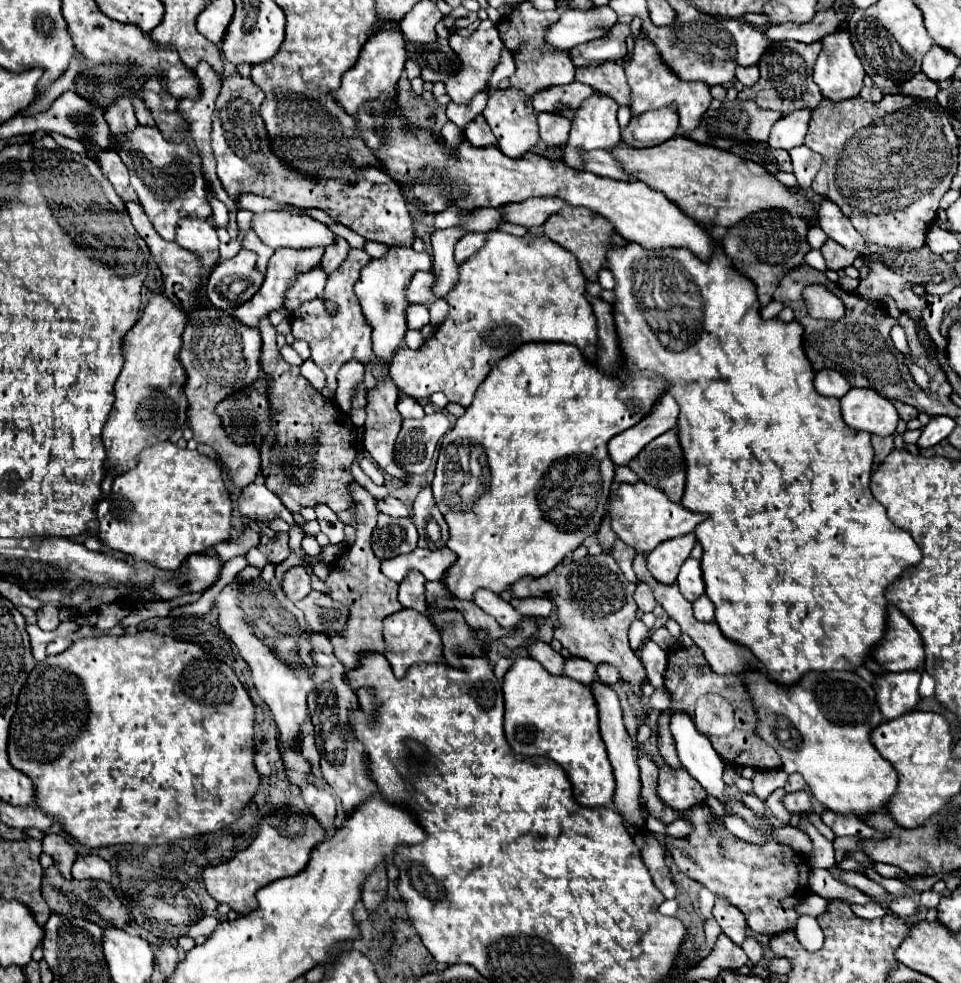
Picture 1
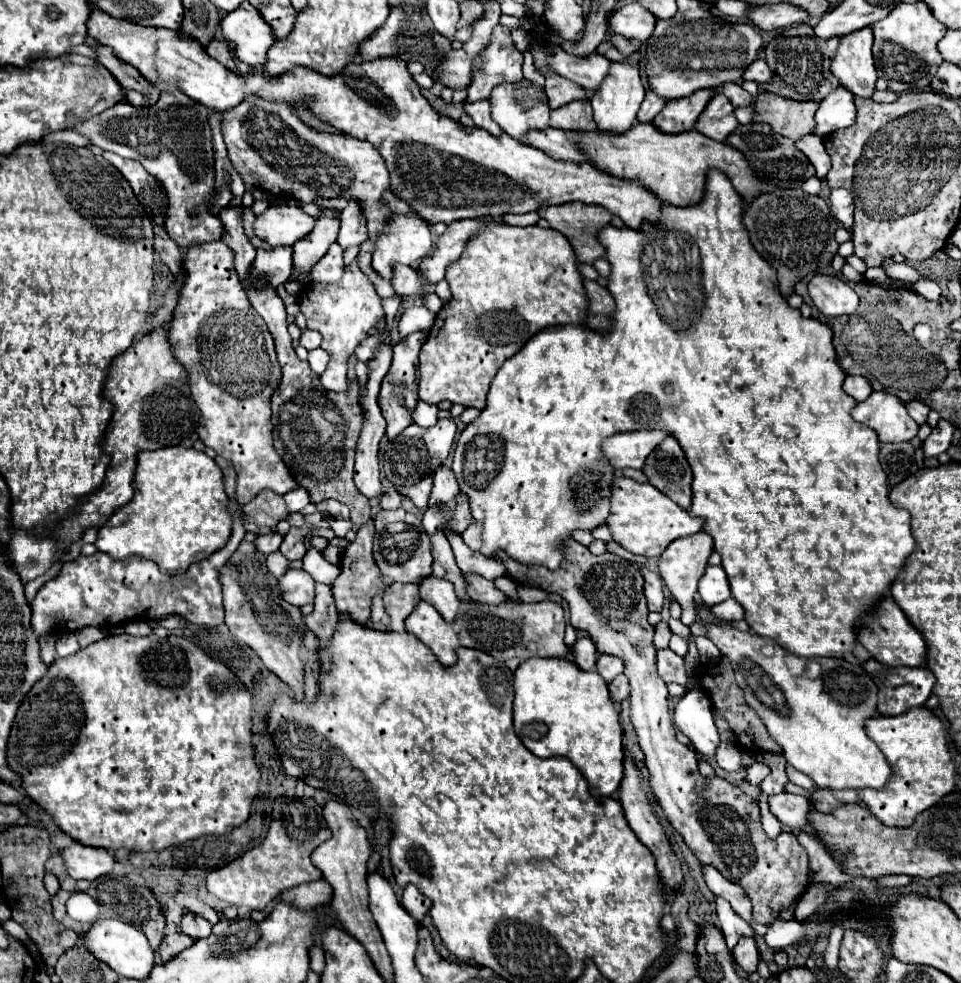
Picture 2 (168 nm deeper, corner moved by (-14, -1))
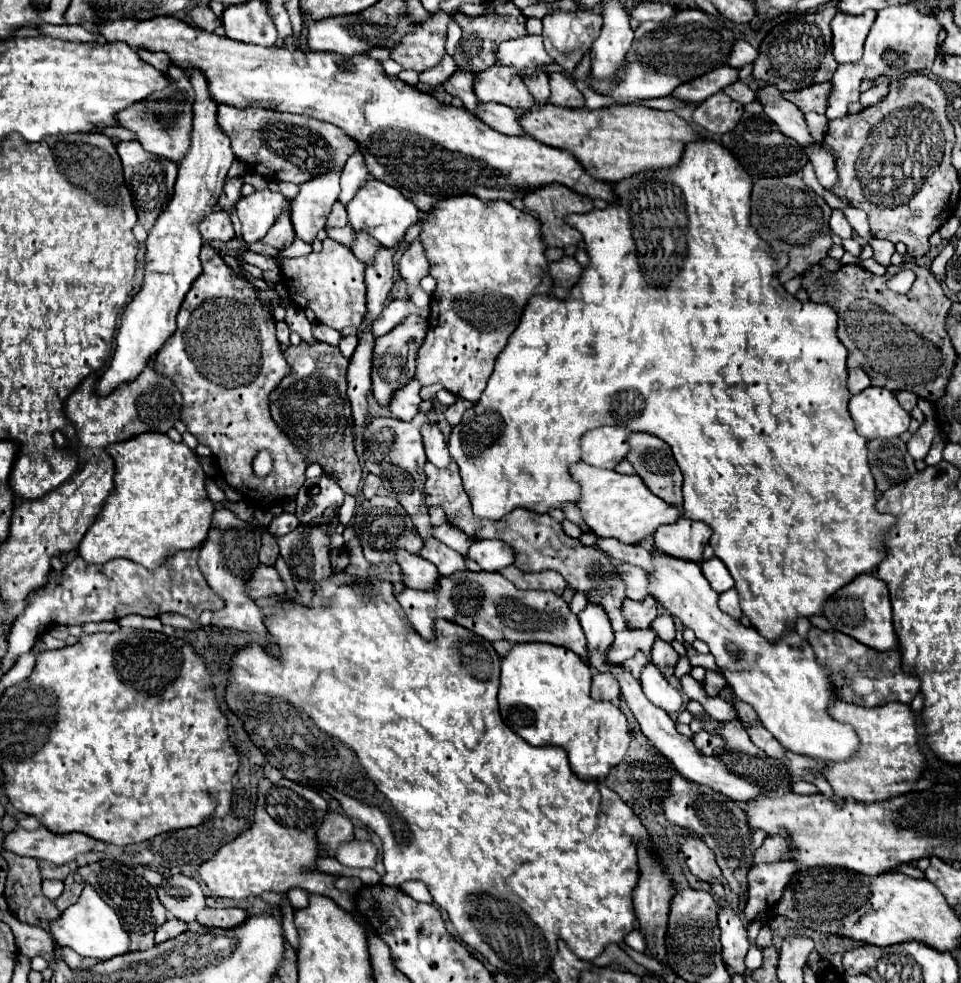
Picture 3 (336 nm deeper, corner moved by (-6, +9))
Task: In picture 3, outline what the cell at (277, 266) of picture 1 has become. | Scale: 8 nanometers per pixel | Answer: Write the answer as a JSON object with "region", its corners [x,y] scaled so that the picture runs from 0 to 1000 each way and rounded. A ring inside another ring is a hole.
{"region":[[[348,173],[348,177],[337,177],[335,181],[316,185],[310,199],[304,203],[304,226],[308,240],[320,248],[339,230],[343,212],[354,199],[354,175],[356,173]]]}

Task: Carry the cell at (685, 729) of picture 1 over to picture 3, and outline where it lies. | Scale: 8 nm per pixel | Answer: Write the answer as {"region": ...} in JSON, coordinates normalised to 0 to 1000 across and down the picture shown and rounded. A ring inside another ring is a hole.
{"region":[[[674,673],[668,680],[666,696],[668,696],[670,706],[676,710],[676,714],[687,718],[695,726],[706,724],[714,716],[712,708],[687,686],[687,682],[685,682],[685,678],[681,678],[681,673]]]}

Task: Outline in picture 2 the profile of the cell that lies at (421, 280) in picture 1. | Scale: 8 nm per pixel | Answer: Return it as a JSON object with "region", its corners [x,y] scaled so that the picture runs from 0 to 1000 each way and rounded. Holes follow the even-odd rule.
{"region":[[[414,269],[414,271],[410,271],[410,281],[412,281],[412,283],[408,285],[408,291],[410,291],[410,295],[412,295],[416,301],[437,303],[437,301],[441,299],[443,283],[439,283],[439,279],[437,279],[435,273]]]}

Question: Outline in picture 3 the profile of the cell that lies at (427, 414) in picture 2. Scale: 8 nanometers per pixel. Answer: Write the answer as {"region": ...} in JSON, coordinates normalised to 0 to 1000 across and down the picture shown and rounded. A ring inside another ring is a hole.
{"region":[[[429,385],[422,393],[410,399],[410,405],[406,407],[406,421],[414,427],[429,427],[435,421],[435,411],[439,409],[437,405],[437,389]]]}

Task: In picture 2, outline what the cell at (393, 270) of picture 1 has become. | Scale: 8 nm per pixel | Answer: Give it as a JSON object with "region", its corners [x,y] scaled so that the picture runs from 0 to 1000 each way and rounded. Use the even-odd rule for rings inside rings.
{"region":[[[408,218],[406,228],[389,246],[387,273],[395,283],[408,285],[410,269],[435,269],[450,252],[450,238],[445,226],[435,220]]]}

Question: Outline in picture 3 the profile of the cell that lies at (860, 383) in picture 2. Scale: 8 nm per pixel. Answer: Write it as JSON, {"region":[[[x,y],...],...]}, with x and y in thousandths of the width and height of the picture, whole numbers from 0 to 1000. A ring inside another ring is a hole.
{"region":[[[884,376],[884,380],[882,380],[882,397],[884,397],[884,401],[893,401],[903,393],[905,393],[905,385],[903,385],[903,380],[899,376]]]}

